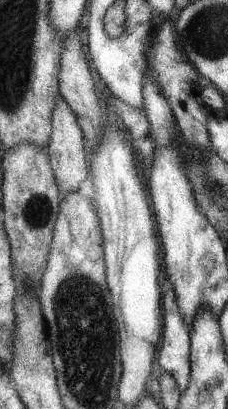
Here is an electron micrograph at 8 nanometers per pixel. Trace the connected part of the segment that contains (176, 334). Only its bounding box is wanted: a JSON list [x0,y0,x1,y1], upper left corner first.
[155,287,190,392]

